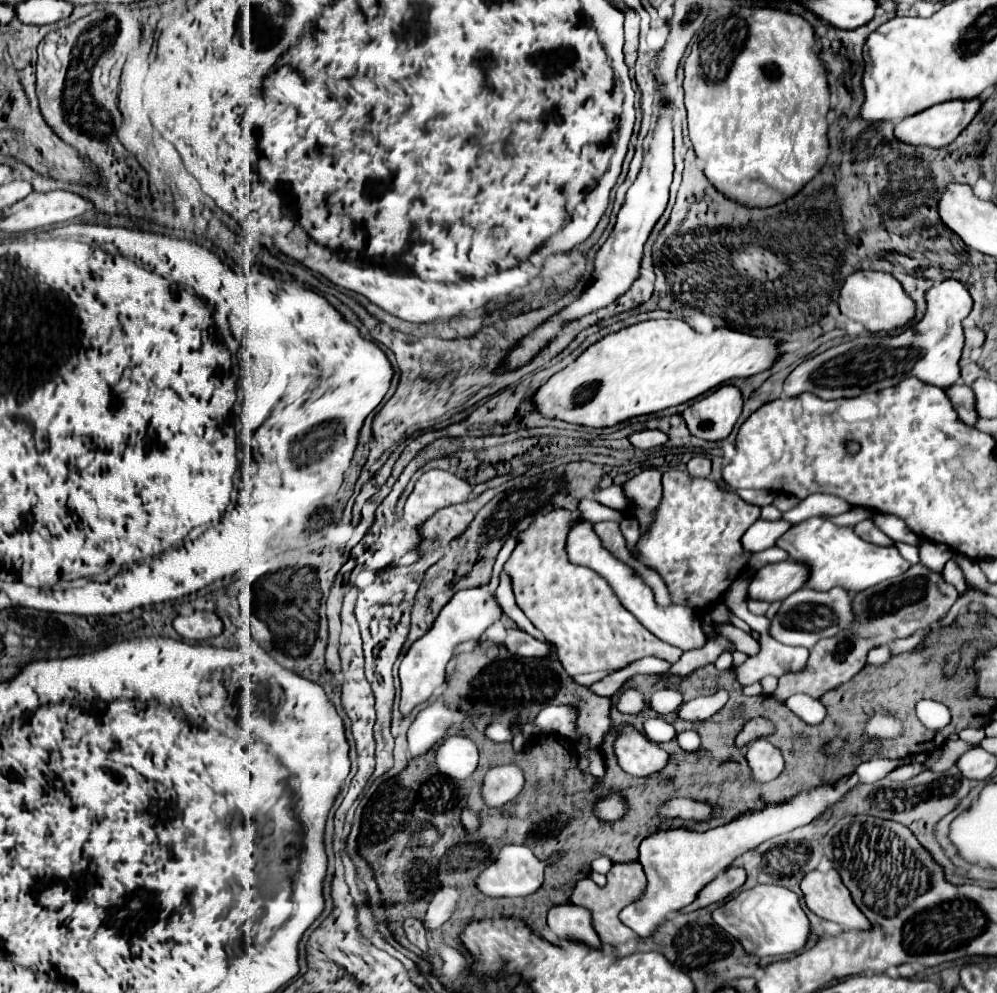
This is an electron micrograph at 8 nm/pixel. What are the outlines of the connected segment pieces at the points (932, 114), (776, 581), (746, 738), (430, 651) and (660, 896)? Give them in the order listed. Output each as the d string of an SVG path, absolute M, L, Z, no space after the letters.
M973 99L973 101L947 101L947 103L941 103L941 105L933 105L933 107L917 113L913 117L907 117L907 119L899 121L895 125L893 133L905 145L933 147L933 149L947 147L971 123L971 119L977 115L979 107L981 107L979 99Z
M781 561L767 565L753 573L747 585L747 597L759 601L783 601L797 589L805 587L809 571L803 563L795 561Z
M761 717L751 719L745 723L743 731L737 735L737 747L743 747L743 745L747 745L759 737L767 737L773 731L775 731L775 727L773 727L773 723L769 723L769 719L761 719Z
M493 569L493 577L485 587L475 587L475 589L463 589L461 593L455 593L453 599L441 609L437 621L429 629L421 641L415 641L407 655L401 661L399 667L399 679L401 679L401 701L399 701L399 711L403 715L409 715L419 703L425 703L435 687L439 687L445 681L445 667L449 659L453 657L453 651L457 645L469 641L469 639L479 639L485 629L489 629L499 617L501 617L501 607L497 599L493 597L497 585L499 585L499 573Z
M857 773L843 775L833 783L823 783L813 789L801 791L781 803L767 803L761 809L749 809L727 825L709 829L705 833L687 829L657 831L643 841L643 857L639 857L639 863L643 865L643 871L647 875L645 891L637 901L621 909L621 923L633 929L639 937L651 937L655 929L659 929L667 921L669 913L681 911L683 907L693 903L697 893L719 873L723 873L739 855L753 851L755 847L777 835L805 827L811 821L819 819L827 809L849 795L855 785L859 785Z

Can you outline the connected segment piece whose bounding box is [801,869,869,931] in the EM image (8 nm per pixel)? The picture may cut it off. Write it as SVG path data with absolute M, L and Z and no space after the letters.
M813 869L803 877L801 887L805 903L815 915L835 921L843 929L869 929L869 921L865 919L865 915L861 915L857 905L853 905L849 889L843 885L835 869L827 871L825 875Z

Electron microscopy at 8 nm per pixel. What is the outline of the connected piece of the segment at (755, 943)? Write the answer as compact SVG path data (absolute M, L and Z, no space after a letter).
M755 885L745 889L713 909L713 921L735 937L743 949L757 957L789 957L799 953L809 933L809 919L799 907L793 891L781 885Z

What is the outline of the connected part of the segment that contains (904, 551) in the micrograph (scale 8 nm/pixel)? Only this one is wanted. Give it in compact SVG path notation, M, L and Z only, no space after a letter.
M895 543L895 547L899 549L901 557L907 559L909 563L919 563L919 553L917 553L917 547L915 545L907 545L907 543Z

